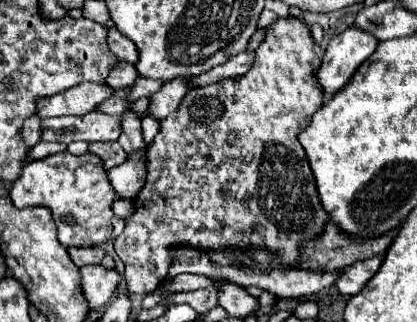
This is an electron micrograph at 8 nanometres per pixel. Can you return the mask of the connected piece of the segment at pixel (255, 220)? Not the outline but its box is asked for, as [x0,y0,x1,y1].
[114,17,328,293]

